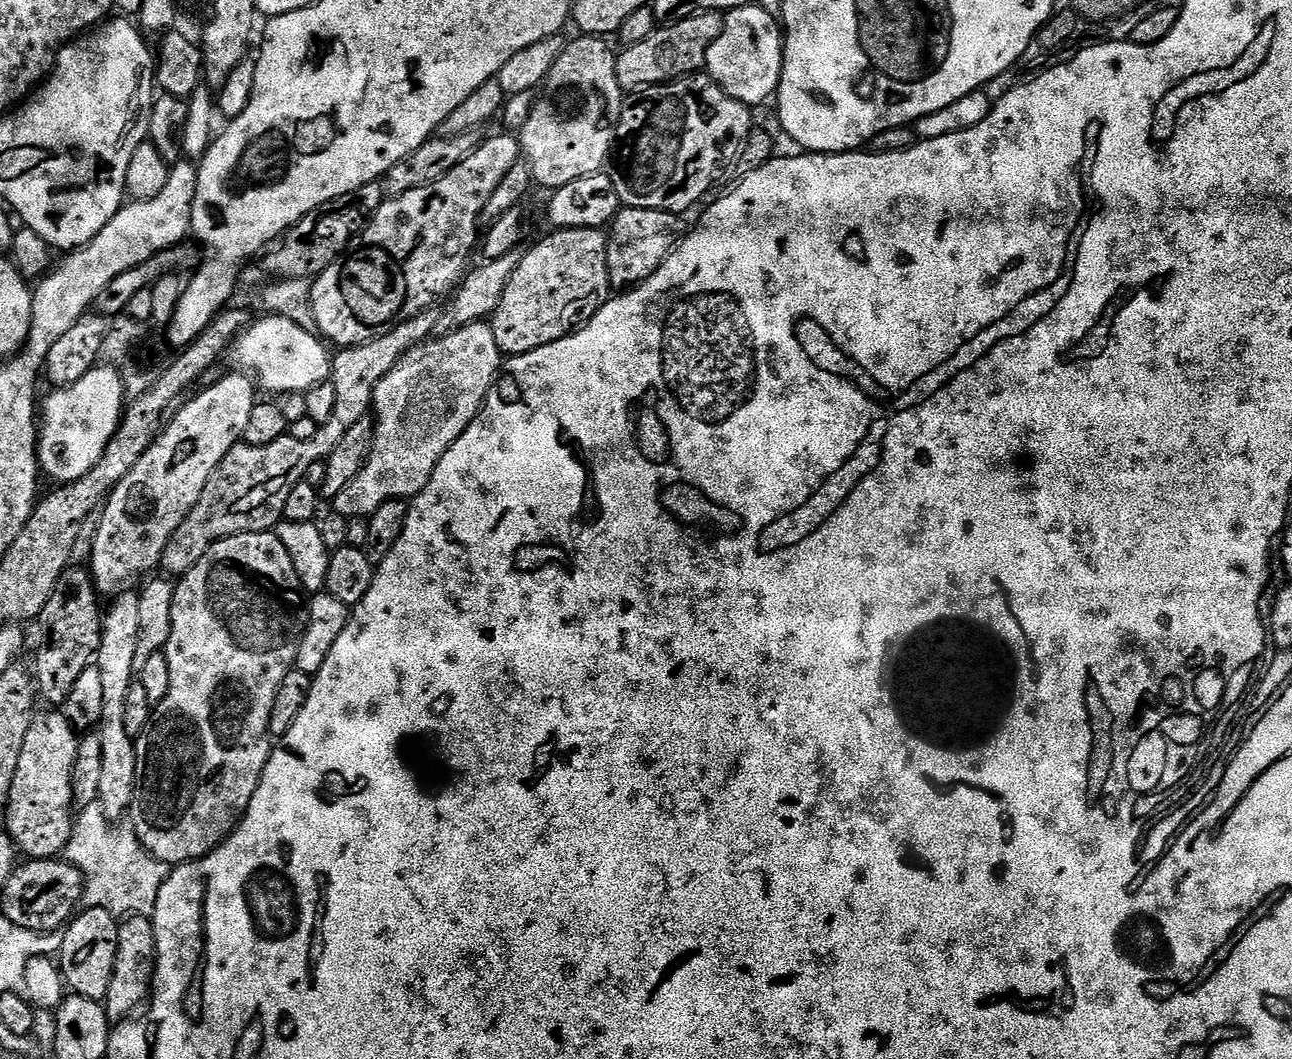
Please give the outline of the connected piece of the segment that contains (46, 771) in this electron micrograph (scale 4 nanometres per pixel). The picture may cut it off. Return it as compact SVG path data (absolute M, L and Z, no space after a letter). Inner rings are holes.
M48 710L48 713L46 713L45 716L37 715L35 719L33 719L30 730L26 734L26 742L22 746L22 758L18 758L18 766L14 770L14 782L10 786L8 802L3 805L2 812L4 812L5 824L3 824L3 827L6 829L8 837L12 839L12 843L15 844L17 849L19 849L19 851L29 860L51 860L59 857L61 853L65 851L65 848L71 838L74 823L74 801L71 784L71 771L74 770L77 743L78 733L76 729L70 726L70 722L64 717L63 711L60 710Z

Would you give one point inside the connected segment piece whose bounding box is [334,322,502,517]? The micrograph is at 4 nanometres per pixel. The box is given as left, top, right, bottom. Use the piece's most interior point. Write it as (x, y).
(421, 408)

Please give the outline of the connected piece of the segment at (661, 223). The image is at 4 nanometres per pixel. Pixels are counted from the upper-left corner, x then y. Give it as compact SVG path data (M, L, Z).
M621 207L607 229L608 283L613 289L627 290L644 280L648 280L662 266L673 248L680 243L681 217L674 212L650 210L649 208Z

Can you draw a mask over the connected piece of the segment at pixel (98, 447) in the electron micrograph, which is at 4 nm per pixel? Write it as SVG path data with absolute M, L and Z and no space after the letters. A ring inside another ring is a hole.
M97 366L78 382L52 390L45 400L43 397L36 442L39 471L56 480L52 482L57 485L69 484L82 478L82 474L90 474L120 425L126 407L124 392L126 396L121 373L111 366Z

